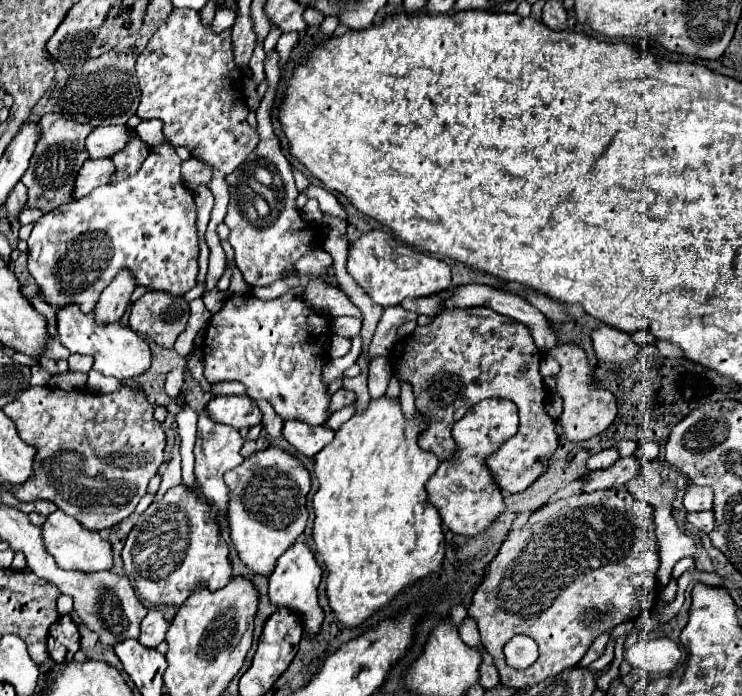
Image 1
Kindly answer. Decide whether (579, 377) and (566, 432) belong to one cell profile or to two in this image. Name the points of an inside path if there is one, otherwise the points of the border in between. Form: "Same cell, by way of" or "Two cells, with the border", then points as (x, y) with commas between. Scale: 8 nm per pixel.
Same cell, by way of (570, 404)

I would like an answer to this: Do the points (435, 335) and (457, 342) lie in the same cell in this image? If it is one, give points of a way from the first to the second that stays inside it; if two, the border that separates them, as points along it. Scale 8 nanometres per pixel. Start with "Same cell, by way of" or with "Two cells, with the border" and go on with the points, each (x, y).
Same cell, by way of (449, 338)

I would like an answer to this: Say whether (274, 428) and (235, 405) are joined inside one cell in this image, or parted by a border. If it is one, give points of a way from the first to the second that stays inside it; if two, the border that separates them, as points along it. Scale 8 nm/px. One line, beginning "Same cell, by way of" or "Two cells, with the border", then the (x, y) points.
Two cells, with the border (255, 401), (255, 403), (258, 405), (258, 408), (260, 408), (263, 414), (263, 420), (261, 425)

